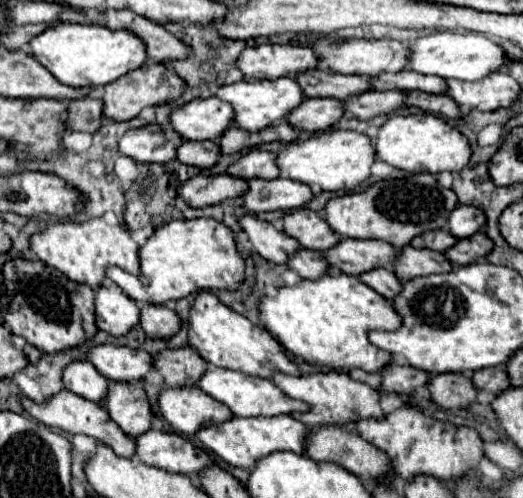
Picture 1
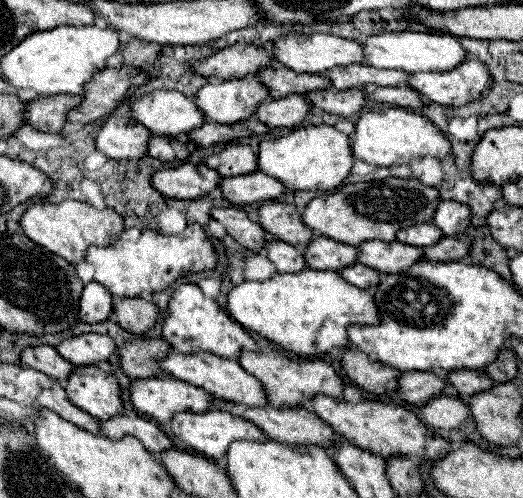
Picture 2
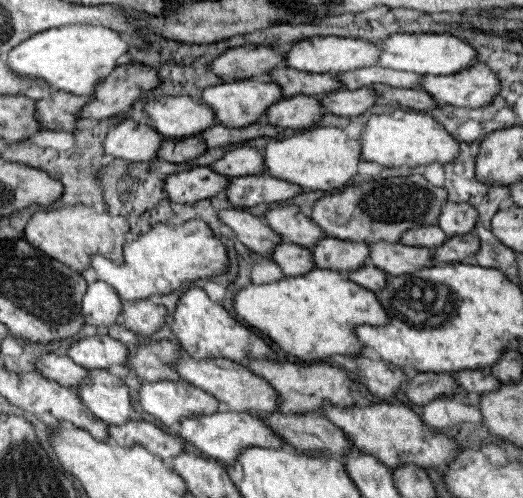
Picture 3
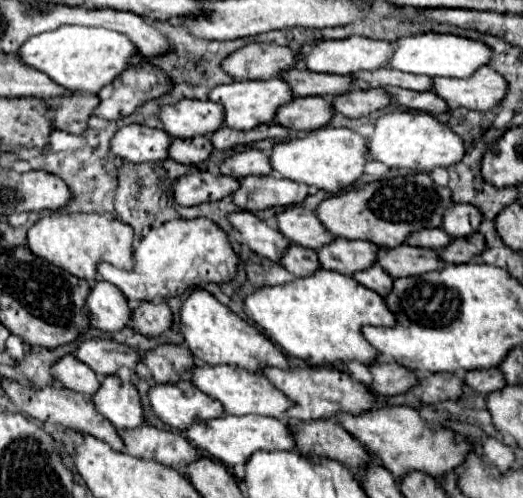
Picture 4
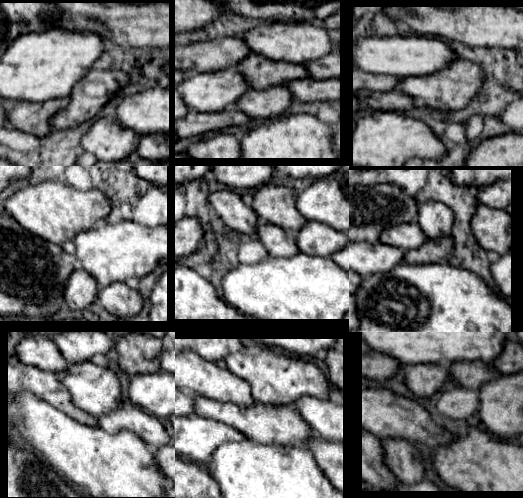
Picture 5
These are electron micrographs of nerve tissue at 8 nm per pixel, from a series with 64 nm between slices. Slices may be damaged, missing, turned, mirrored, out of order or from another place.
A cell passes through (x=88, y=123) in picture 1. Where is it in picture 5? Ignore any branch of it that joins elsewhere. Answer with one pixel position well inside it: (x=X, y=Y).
(x=28, y=117)

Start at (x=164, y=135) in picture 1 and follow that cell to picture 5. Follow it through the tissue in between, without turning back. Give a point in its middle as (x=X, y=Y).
(x=108, y=141)

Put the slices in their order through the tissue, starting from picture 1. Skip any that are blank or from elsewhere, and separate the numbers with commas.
1, 4, 3, 2, 5

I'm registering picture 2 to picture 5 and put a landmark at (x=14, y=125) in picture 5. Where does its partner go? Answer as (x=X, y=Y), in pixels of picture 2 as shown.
(x=20, y=123)

